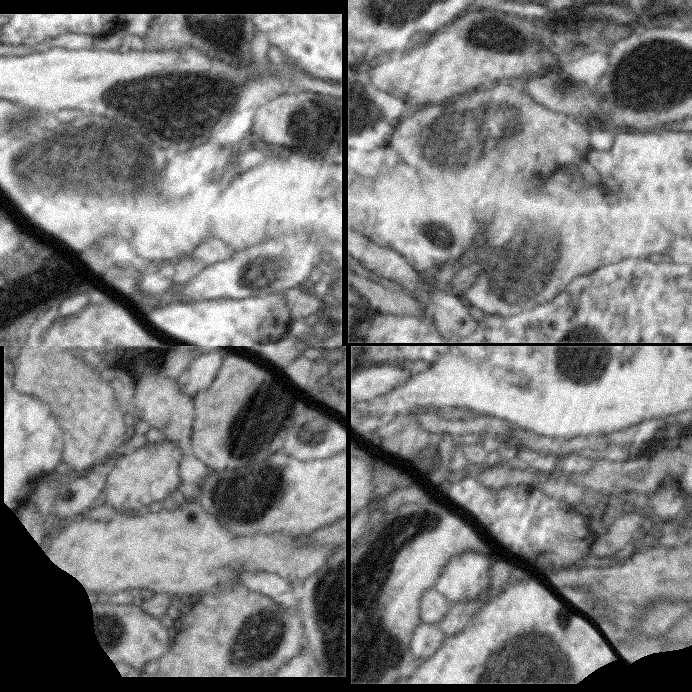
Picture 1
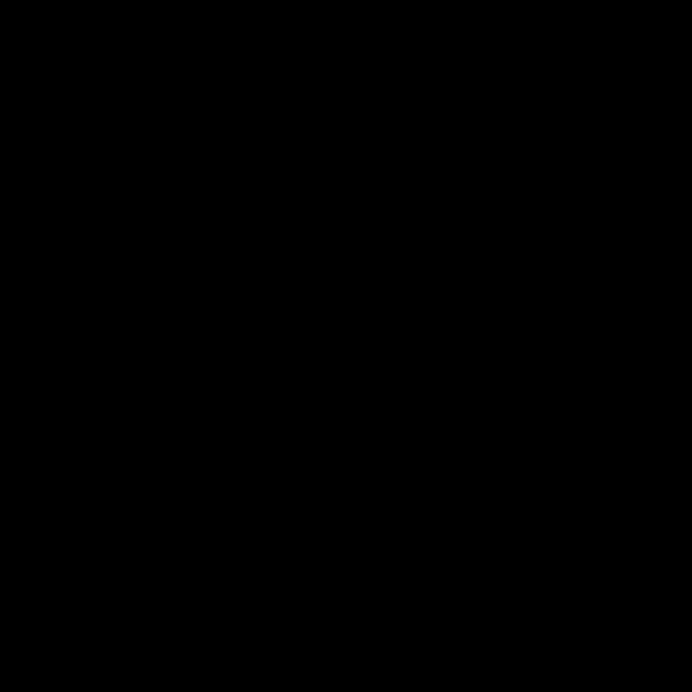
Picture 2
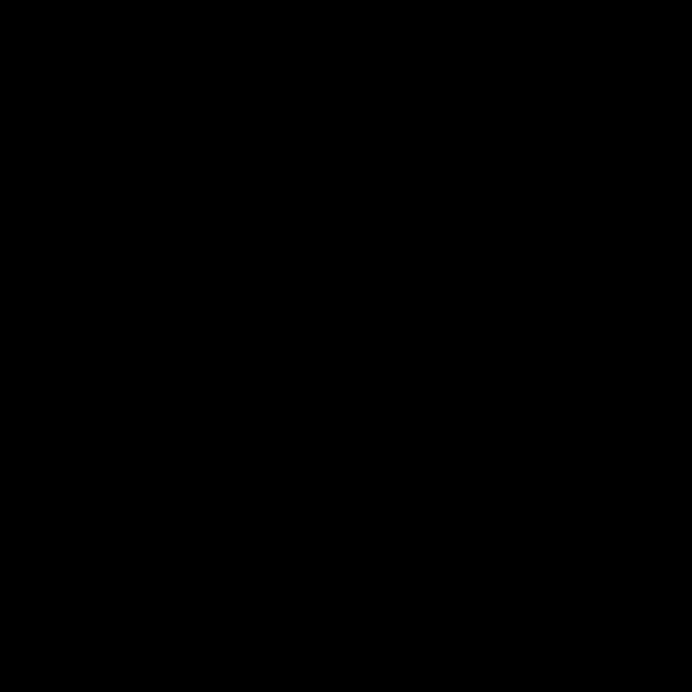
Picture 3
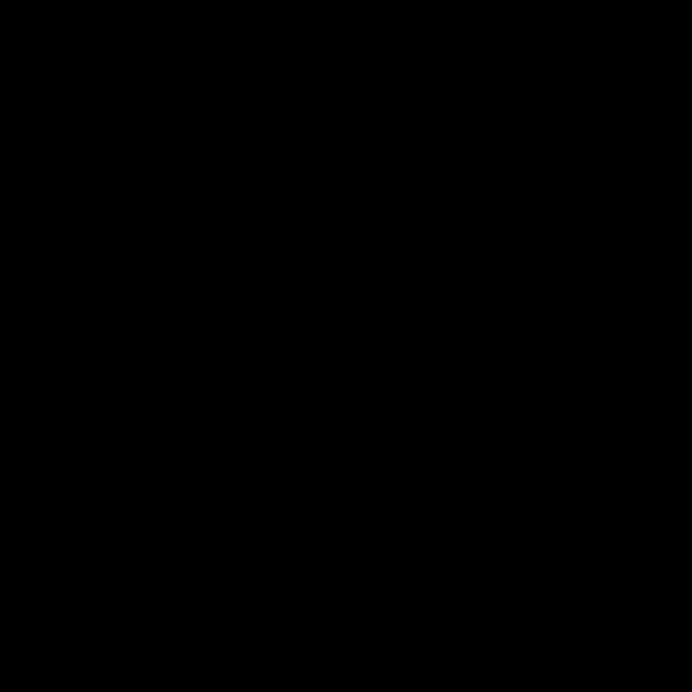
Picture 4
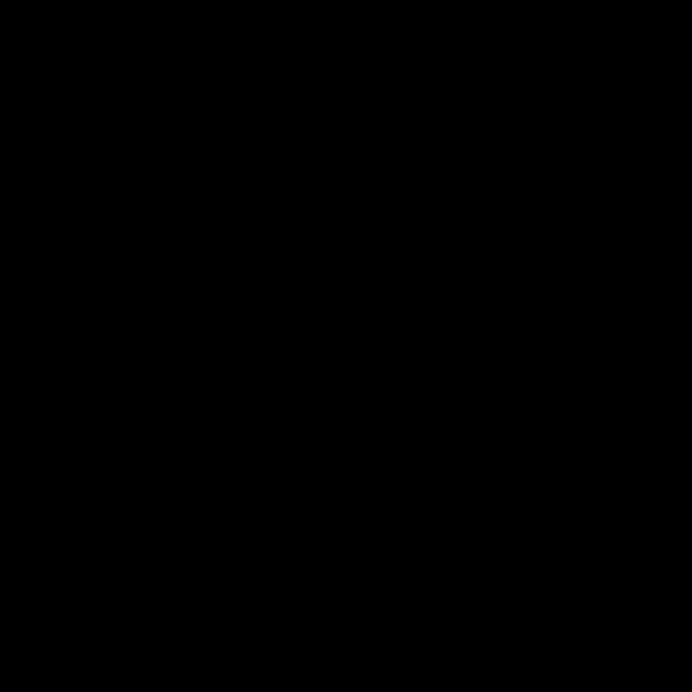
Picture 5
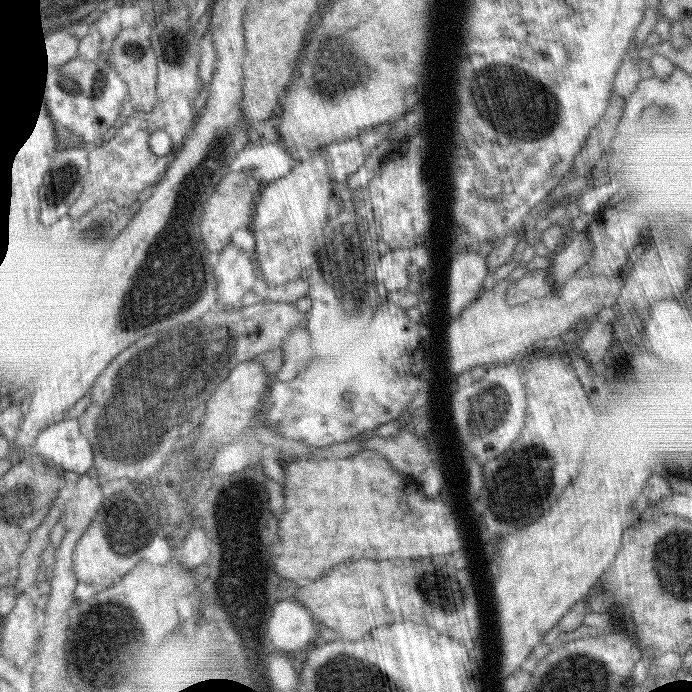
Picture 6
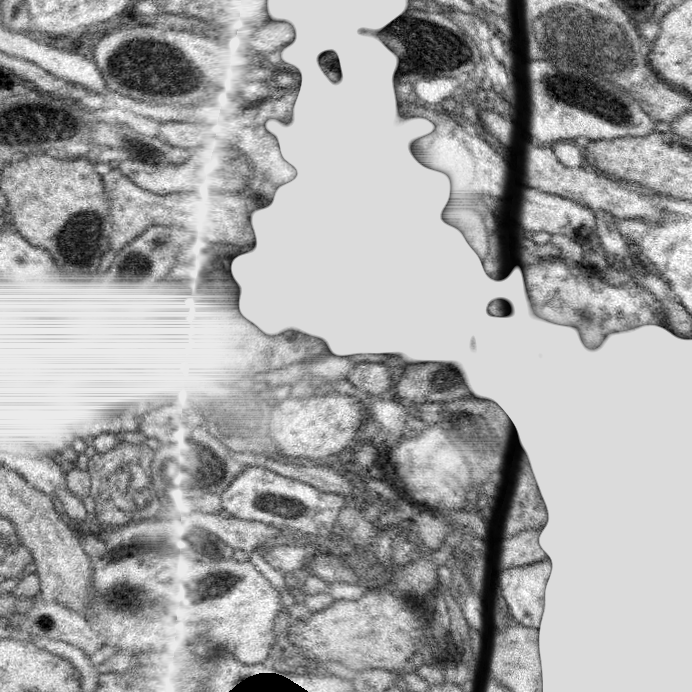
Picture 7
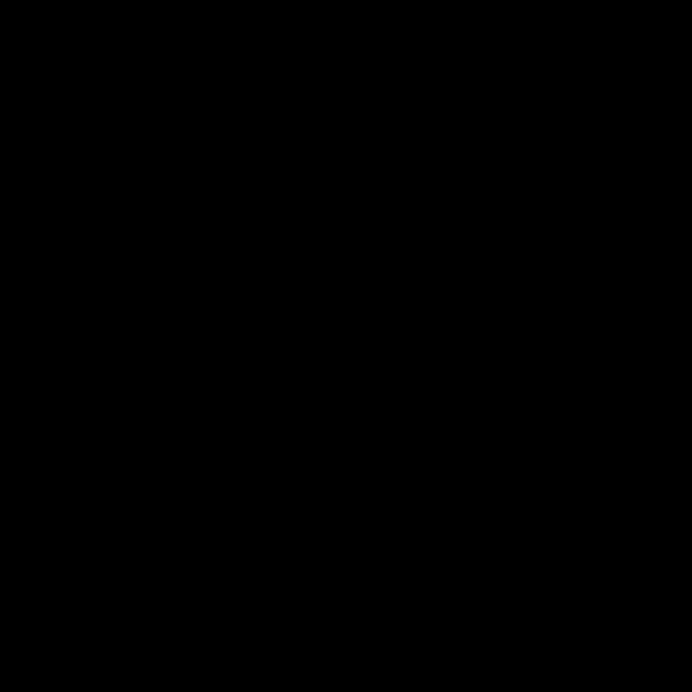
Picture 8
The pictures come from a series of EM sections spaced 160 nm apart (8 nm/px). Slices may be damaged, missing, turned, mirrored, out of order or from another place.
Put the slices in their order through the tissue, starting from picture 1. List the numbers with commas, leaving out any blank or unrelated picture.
1, 6, 7

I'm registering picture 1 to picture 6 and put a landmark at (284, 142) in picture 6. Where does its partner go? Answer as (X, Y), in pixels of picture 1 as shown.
(382, 119)

